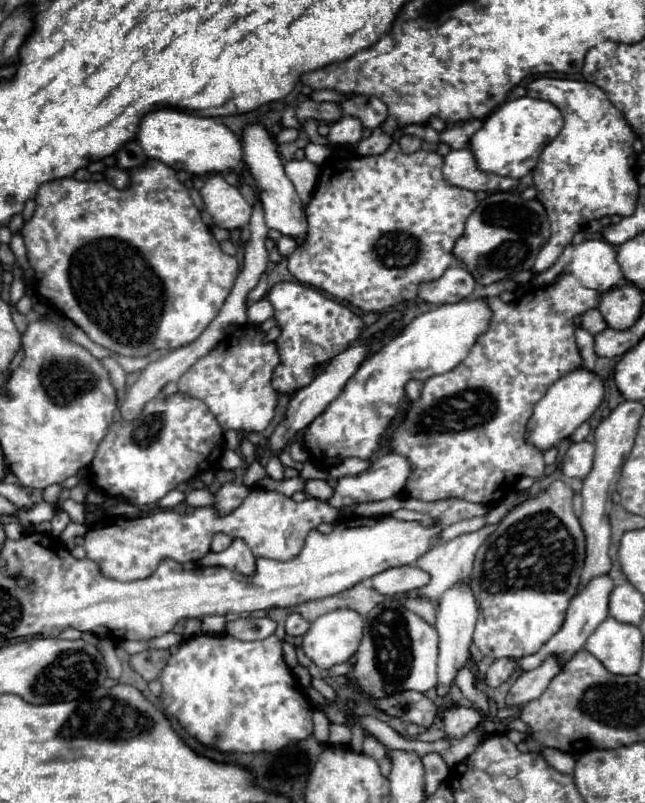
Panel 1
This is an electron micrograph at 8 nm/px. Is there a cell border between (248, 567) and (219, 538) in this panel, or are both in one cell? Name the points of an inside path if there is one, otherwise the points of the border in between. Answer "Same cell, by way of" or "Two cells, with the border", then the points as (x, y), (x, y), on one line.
Two cells, with the border (211, 552), (221, 553), (222, 551), (225, 551), (226, 549), (228, 549), (228, 547), (230, 547), (233, 540)

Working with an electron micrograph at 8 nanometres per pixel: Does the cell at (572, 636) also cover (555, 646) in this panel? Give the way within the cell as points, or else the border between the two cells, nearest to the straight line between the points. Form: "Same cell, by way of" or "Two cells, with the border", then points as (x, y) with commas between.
Same cell, by way of (563, 643)

